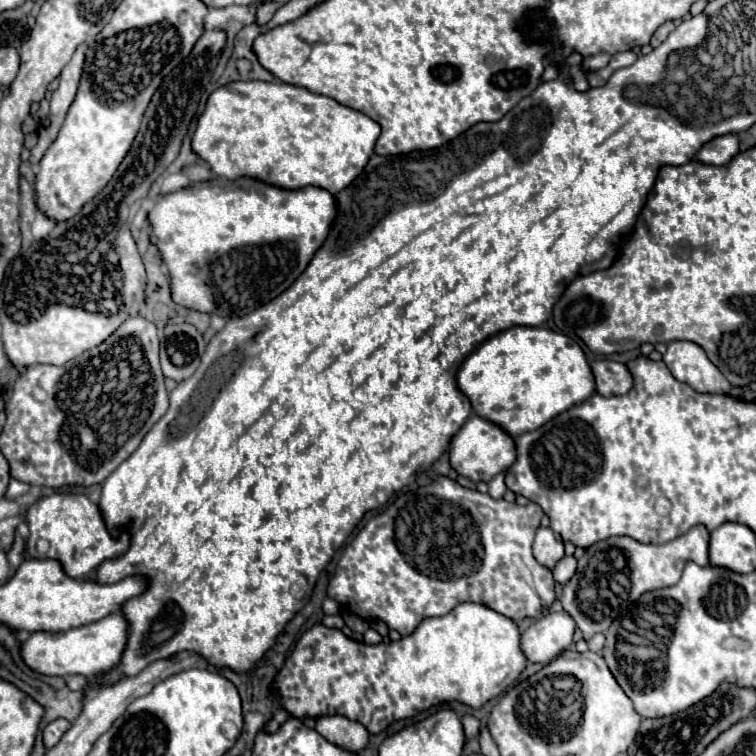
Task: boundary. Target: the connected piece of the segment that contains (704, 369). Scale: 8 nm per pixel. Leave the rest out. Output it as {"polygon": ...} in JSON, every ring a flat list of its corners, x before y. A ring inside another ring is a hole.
{"polygon":[[671,341,663,355,671,375,693,387,697,393,729,393,731,383,709,361,705,351,693,341]]}

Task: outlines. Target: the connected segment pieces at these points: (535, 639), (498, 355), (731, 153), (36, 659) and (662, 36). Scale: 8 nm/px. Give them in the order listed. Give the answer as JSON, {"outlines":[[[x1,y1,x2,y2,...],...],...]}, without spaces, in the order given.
{"outlines":[[[565,611,545,613,537,623,523,631,521,649,531,663,549,663,571,643,577,625]],[[511,327,489,337,465,359,457,373,457,381,459,389,469,397,473,413,497,423,511,437,525,433,525,429,521,429,521,423,527,423,527,431,533,431,541,427,541,423,553,419,553,415,567,411,575,403,581,403,595,393,593,371,579,343,573,343,571,337,555,333,547,327]],[[723,135,721,139,711,139,697,153,697,161,705,165,725,165,739,153,739,141,735,135]],[[111,613,95,623,81,625,69,631,57,631,57,633,47,633,39,631,33,633,27,641,23,641,21,655,23,661,33,669,43,675,85,675,93,677,97,673,105,673,121,663,121,655,127,647,127,635,129,635,129,623,125,615]],[[667,21,667,23,663,23,655,33,653,33,653,37,651,37,651,47,659,47,665,39,667,39,667,35,671,33,675,29,675,25,673,25,673,21]]]}

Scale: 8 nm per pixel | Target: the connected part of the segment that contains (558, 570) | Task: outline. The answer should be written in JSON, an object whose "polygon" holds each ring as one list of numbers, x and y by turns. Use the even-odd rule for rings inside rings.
{"polygon":[[565,555,563,559,557,561,557,565,553,569,553,577,557,583,565,585,575,575,575,571,577,571,577,559,573,555]]}

